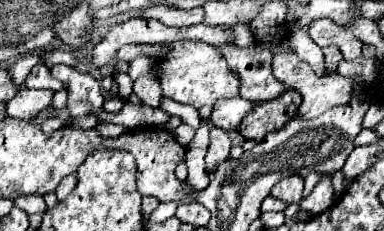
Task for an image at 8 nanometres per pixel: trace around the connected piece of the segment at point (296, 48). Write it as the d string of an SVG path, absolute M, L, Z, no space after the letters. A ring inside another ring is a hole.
M300 29L298 33L292 33L290 35L290 47L300 59L304 59L314 69L314 73L318 73L318 75L326 73L322 49L308 37L308 29Z

